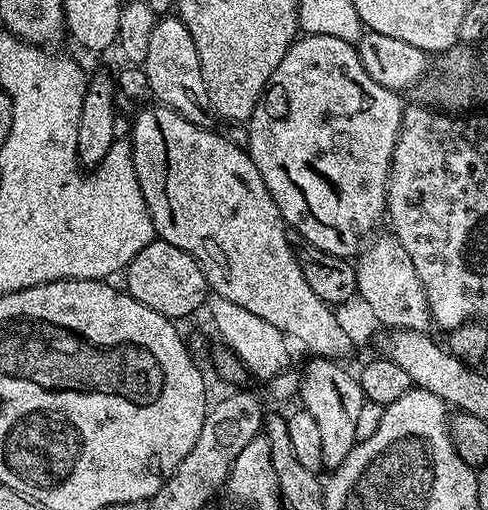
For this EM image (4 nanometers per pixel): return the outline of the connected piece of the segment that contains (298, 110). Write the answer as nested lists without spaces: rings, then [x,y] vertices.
[[[328,34],[299,35],[284,54],[284,58],[280,58],[280,66],[276,66],[276,70],[272,70],[266,83],[266,89],[262,91],[262,97],[258,100],[258,105],[254,107],[254,113],[251,114],[248,121],[250,131],[248,151],[256,170],[260,170],[260,178],[264,178],[264,186],[268,186],[268,194],[272,194],[282,219],[293,231],[295,228],[302,235],[301,239],[305,243],[316,246],[333,256],[354,258],[361,253],[367,237],[375,231],[373,228],[381,220],[383,223],[386,216],[386,183],[390,177],[390,163],[398,141],[398,131],[402,125],[404,111],[404,103],[402,104],[402,100],[398,96],[401,95],[395,89],[380,86],[370,77],[368,70],[364,70],[355,45],[344,42],[344,38],[328,38]]]

